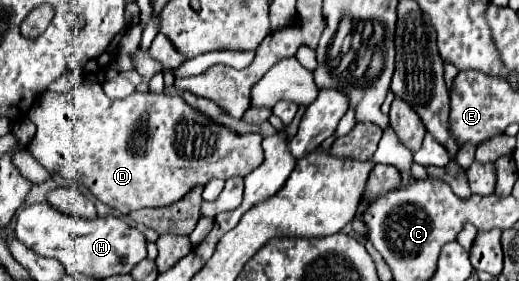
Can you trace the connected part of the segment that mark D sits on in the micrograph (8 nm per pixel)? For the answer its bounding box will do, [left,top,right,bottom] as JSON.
[29,75,263,215]

